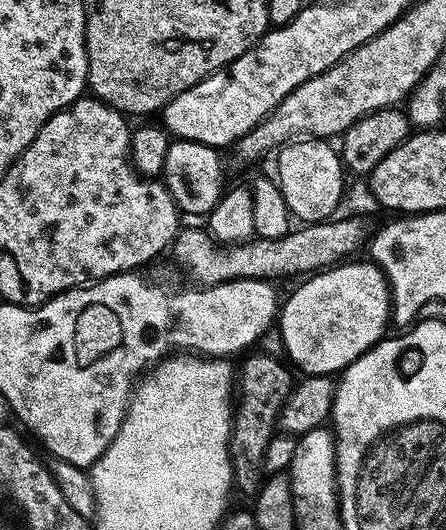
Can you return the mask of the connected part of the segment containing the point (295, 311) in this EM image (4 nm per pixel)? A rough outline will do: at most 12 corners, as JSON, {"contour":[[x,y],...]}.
{"contour":[[371,261],[314,274],[277,327],[306,376],[342,374],[388,336]]}

